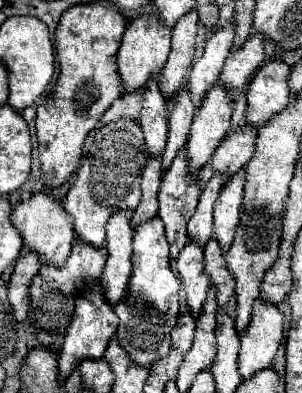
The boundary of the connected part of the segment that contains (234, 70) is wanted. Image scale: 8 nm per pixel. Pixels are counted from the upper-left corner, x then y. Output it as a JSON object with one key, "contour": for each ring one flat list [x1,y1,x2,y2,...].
{"contour":[[254,30,250,34,250,38,246,40,246,46,242,46,242,50,228,54,222,74,220,74,220,82,232,90,234,98,238,98,240,94,246,92,246,86,252,80,254,72,262,66,262,62,266,58,264,42,266,42,266,38,262,38,262,34,258,34]]}

